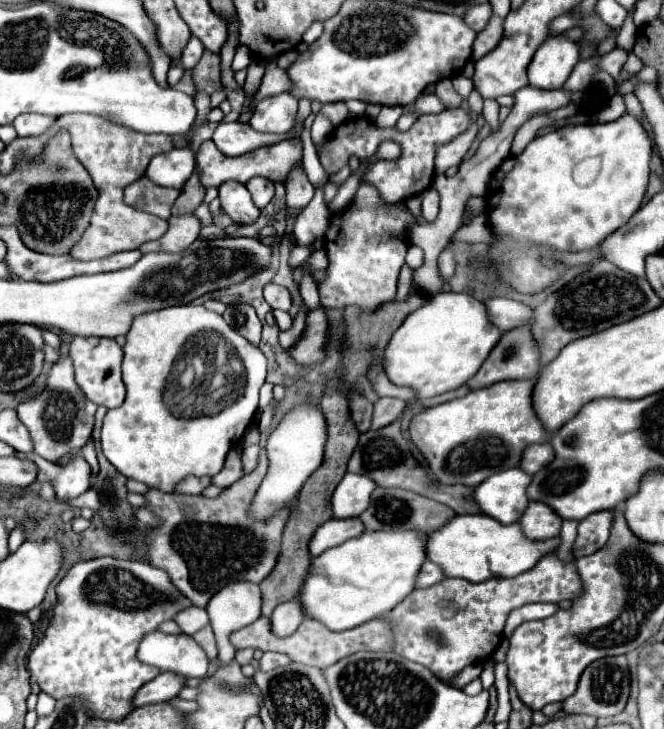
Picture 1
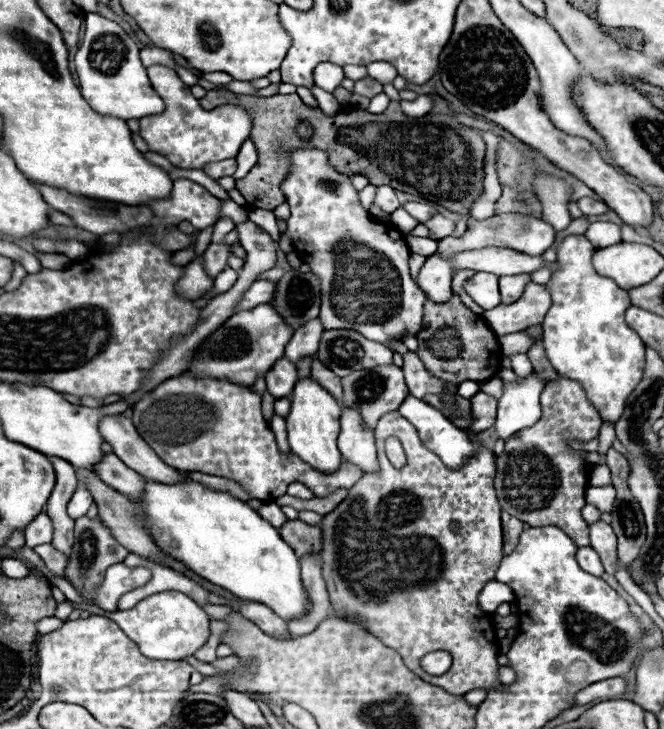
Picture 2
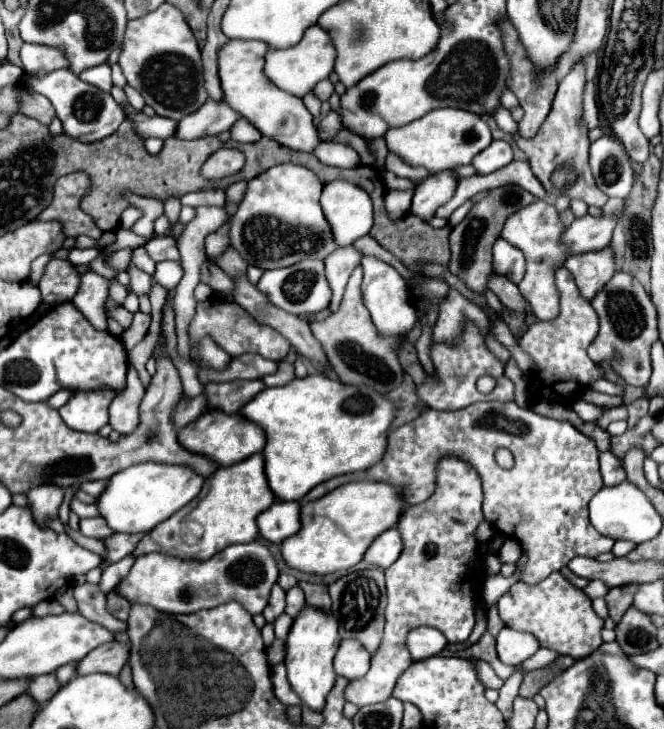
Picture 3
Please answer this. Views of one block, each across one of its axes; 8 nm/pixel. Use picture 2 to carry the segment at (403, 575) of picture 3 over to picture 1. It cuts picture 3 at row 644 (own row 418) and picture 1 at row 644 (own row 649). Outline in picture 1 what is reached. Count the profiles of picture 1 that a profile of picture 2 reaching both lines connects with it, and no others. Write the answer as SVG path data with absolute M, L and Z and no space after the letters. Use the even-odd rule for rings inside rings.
M556 552L542 556L534 568L528 572L522 572L514 578L490 578L478 584L472 584L468 580L458 578L444 578L440 584L434 584L424 590L412 590L392 612L388 612L384 618L388 624L392 624L394 634L394 652L426 666L438 680L450 684L456 674L460 674L466 666L472 664L484 664L490 660L490 654L500 644L500 636L506 624L506 618L510 610L528 604L528 602L562 602L562 600L576 600L576 596L584 590L584 584L580 584L580 574L576 572L576 562L564 562L556 556Z

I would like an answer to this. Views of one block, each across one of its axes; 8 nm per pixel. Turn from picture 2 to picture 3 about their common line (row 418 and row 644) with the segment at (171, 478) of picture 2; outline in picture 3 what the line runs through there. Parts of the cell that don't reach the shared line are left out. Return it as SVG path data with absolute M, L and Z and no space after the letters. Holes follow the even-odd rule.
M112 640L108 644L102 644L78 662L78 674L84 676L84 674L102 672L102 674L118 676L128 660L128 652L130 652L130 644L126 642Z

